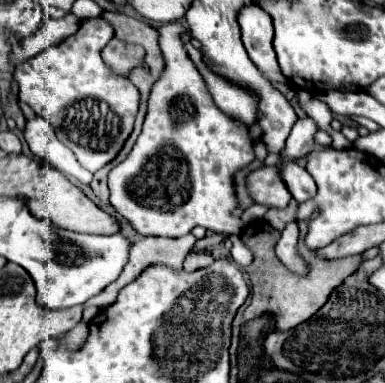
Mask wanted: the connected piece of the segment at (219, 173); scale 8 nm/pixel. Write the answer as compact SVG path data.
M178 23L164 25L158 29L160 51L166 61L166 67L160 79L152 85L148 97L148 113L134 149L108 175L110 203L142 235L182 237L198 225L214 233L240 233L244 225L238 217L232 215L232 211L236 209L232 175L254 159L254 151L248 141L248 131L236 121L224 117L224 113L216 109L210 93L206 91L204 79L200 77L198 69L184 51L184 45L180 41L180 33L184 31L186 29Z

